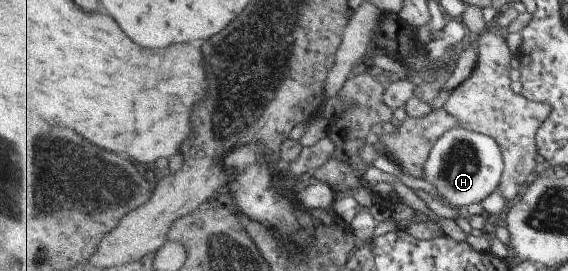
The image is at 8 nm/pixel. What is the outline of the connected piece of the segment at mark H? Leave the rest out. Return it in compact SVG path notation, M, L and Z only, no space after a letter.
M460 126L446 132L434 144L430 158L424 166L424 180L436 190L438 198L450 207L461 210L470 204L484 202L492 192L496 192L503 180L504 167L502 150L492 136Z

